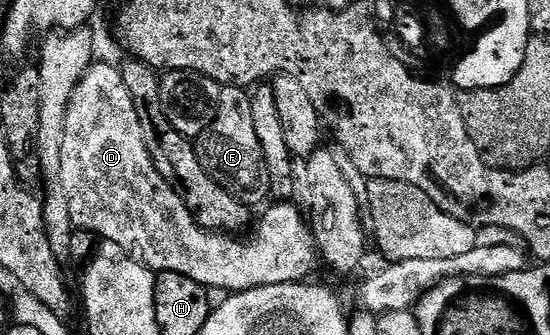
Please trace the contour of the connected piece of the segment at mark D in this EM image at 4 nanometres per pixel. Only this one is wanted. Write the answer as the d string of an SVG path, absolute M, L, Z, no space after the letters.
M93 63L88 69L88 73L80 79L78 86L74 90L74 94L68 103L66 110L66 124L64 133L62 134L62 166L60 167L59 184L64 188L64 197L68 199L70 206L70 218L73 225L77 229L93 232L101 241L109 240L118 246L122 246L128 251L129 256L140 261L140 263L151 268L153 272L159 274L162 272L173 272L174 274L182 274L194 278L194 282L198 282L203 288L215 290L221 288L224 294L235 294L237 292L245 292L251 288L261 288L262 286L274 286L275 284L299 284L307 281L308 276L312 272L312 267L318 264L318 253L316 251L316 243L312 237L312 229L309 221L306 219L305 213L295 208L292 202L276 202L271 206L263 209L264 217L256 224L256 229L249 234L248 240L240 241L235 235L225 234L219 230L209 230L203 228L201 224L197 224L196 219L190 214L190 210L182 202L182 198L174 189L166 182L166 178L162 178L162 174L158 174L158 170L154 166L154 162L150 158L150 150L146 150L146 142L142 138L142 125L138 123L138 113L134 111L134 98L130 98L130 90L126 90L126 82L122 82L122 74L119 67L111 68L108 64Z

